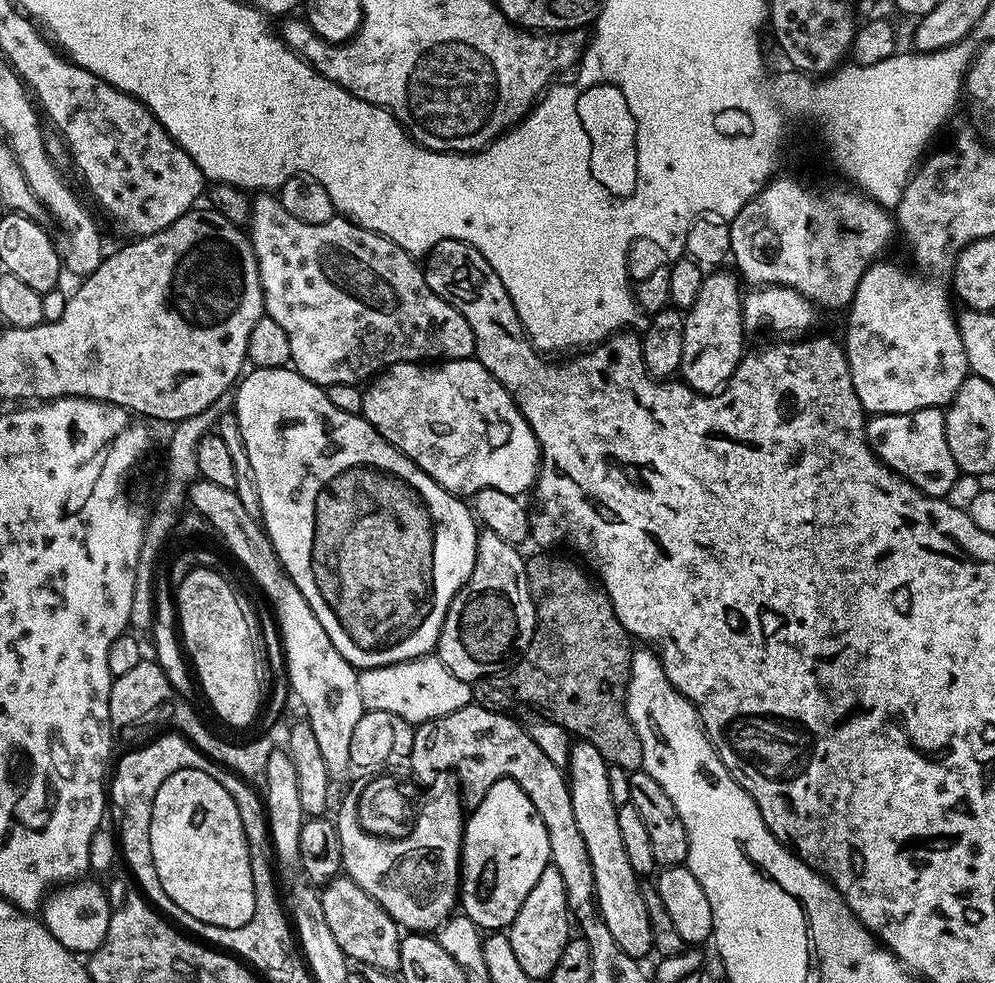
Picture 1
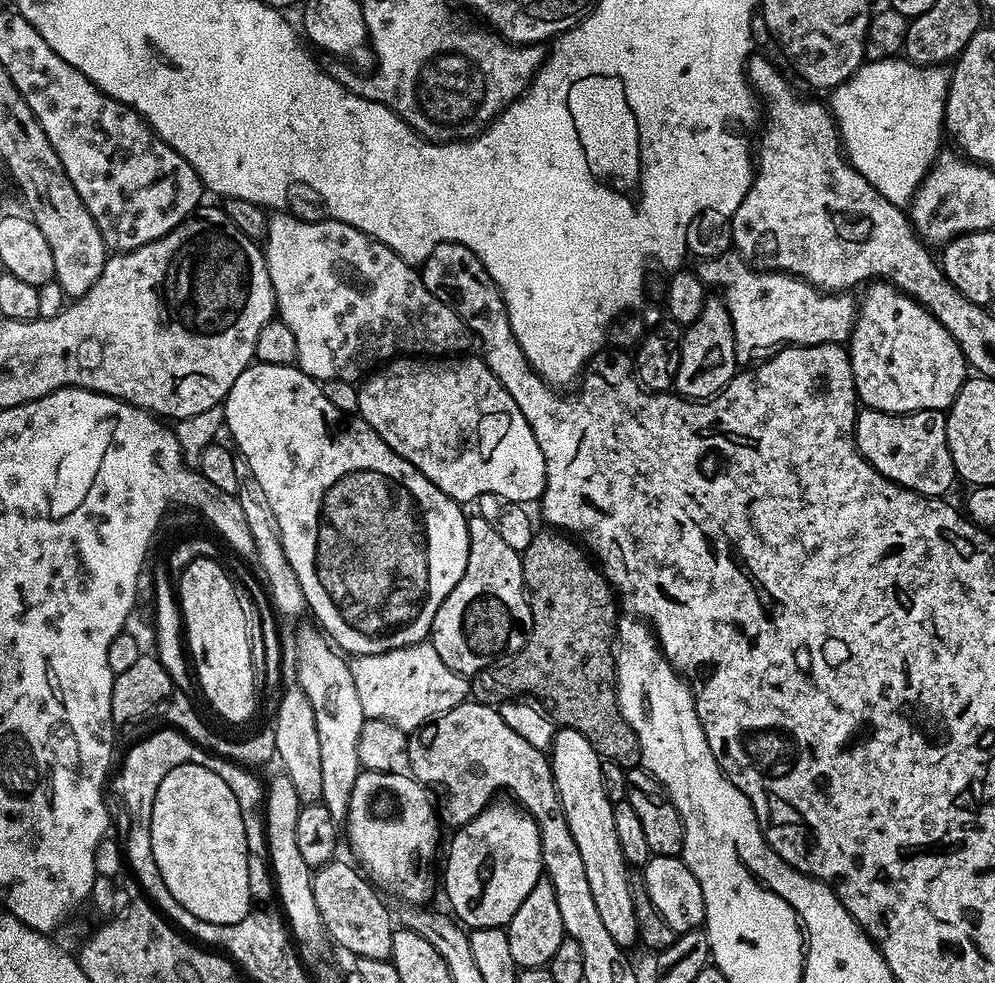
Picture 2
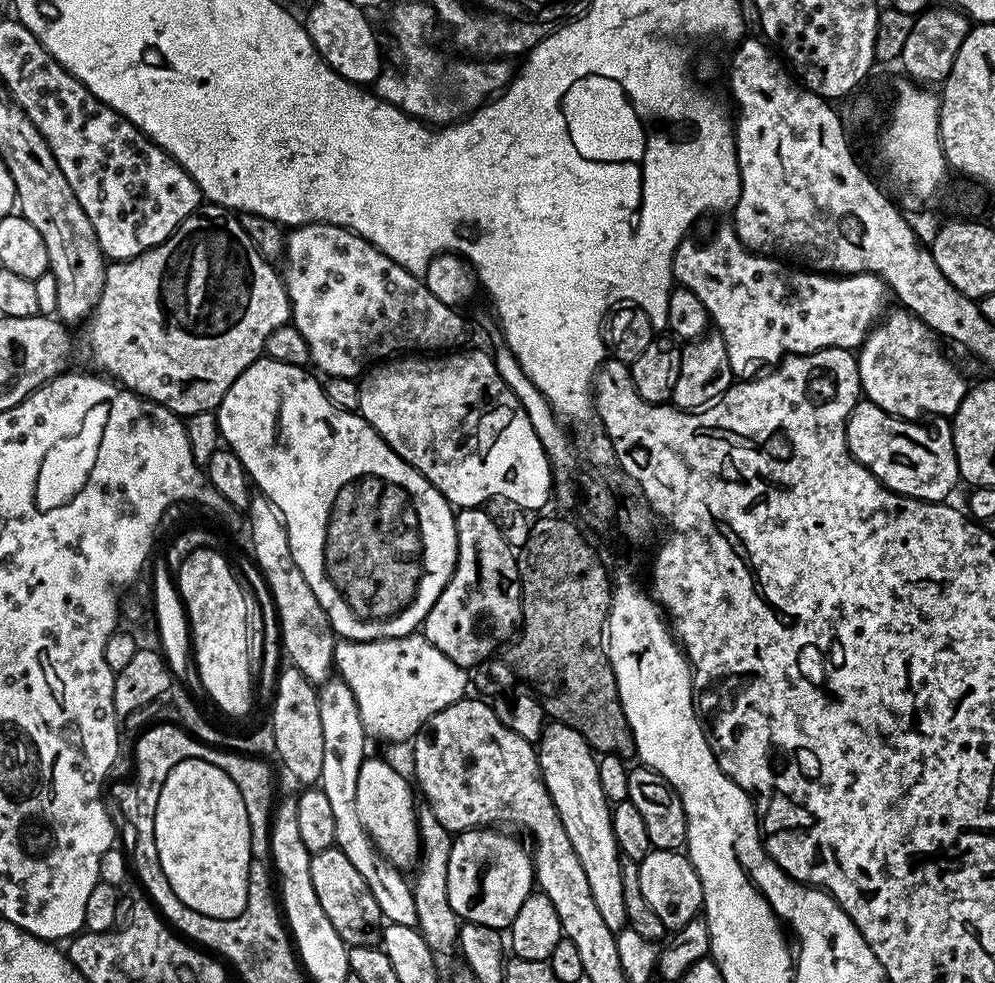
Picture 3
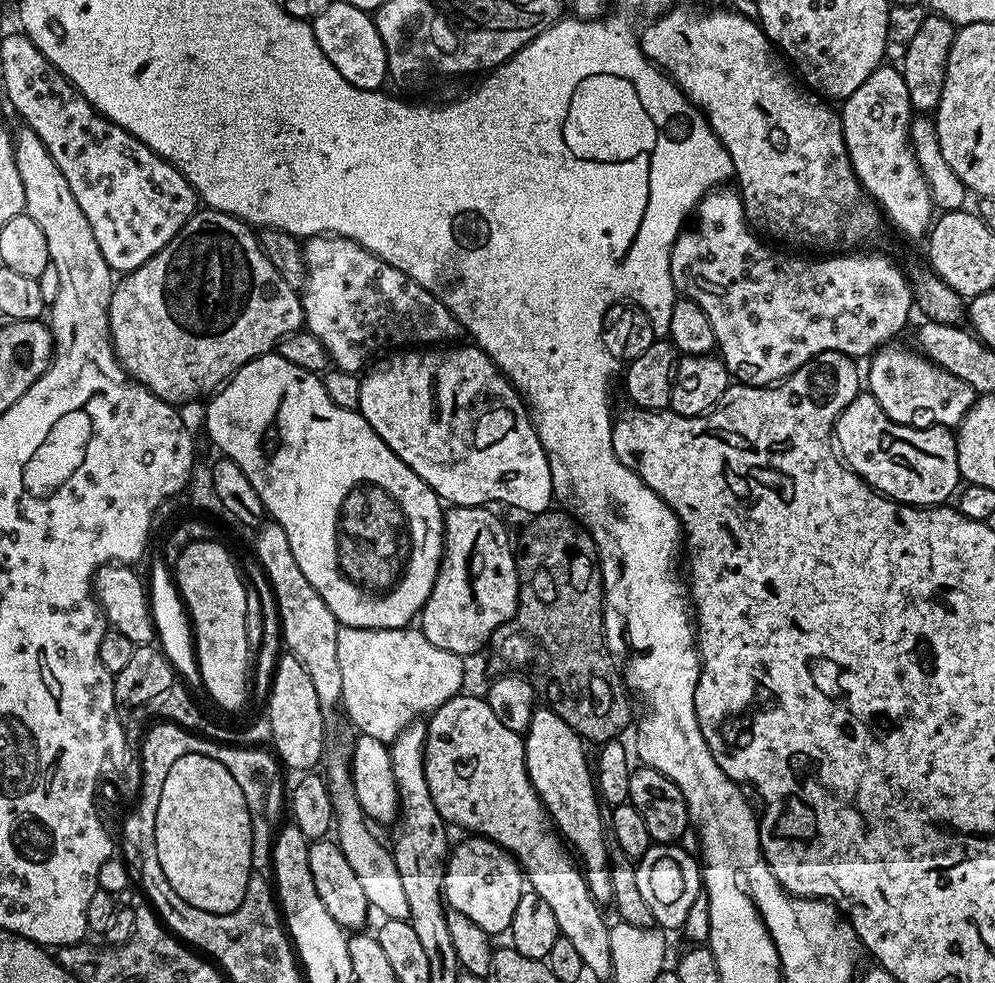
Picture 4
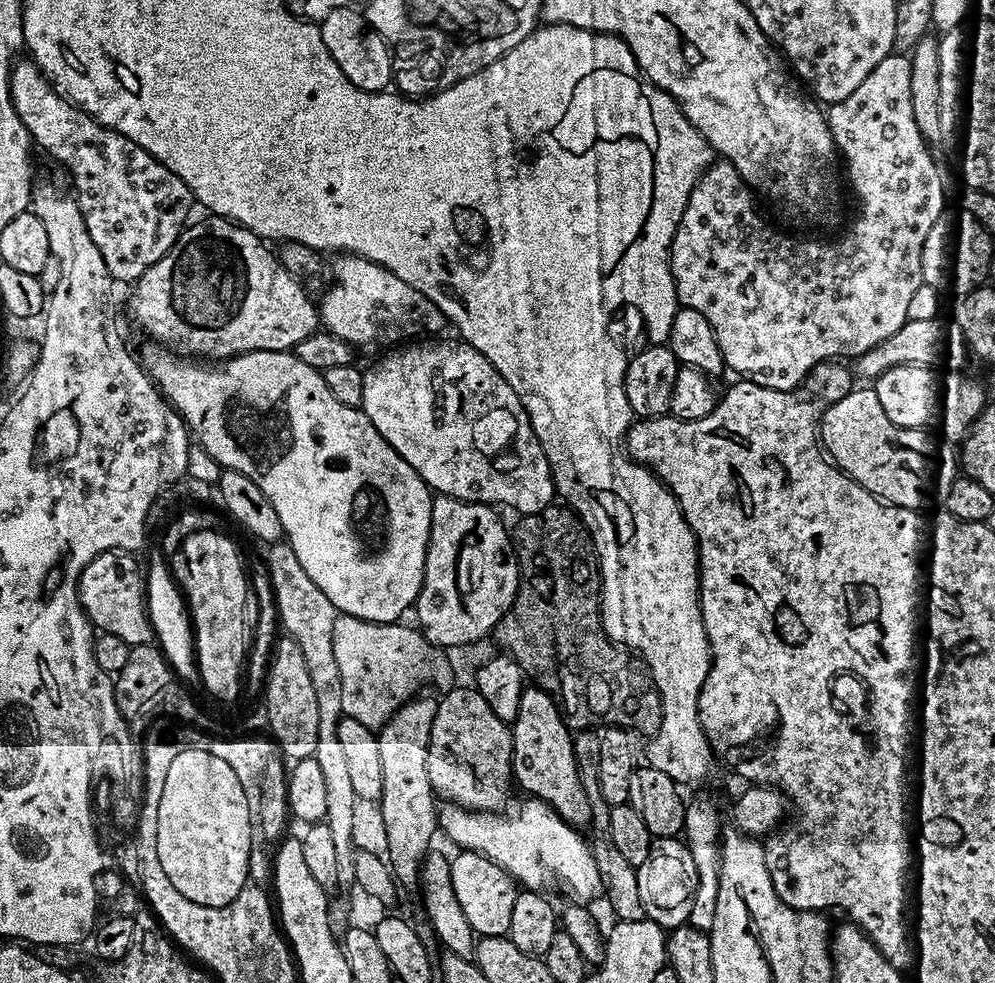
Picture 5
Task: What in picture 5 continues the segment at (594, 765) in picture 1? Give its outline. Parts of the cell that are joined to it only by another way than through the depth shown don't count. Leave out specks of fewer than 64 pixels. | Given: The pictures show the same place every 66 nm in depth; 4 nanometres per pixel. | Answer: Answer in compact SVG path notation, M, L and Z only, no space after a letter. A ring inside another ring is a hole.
M539 686L525 687L522 702L518 704L518 718L510 727L512 729L512 775L515 783L519 787L521 784L528 791L529 797L549 804L567 824L591 825L590 802L586 798L586 790L582 790L582 782L578 778L578 766L574 758L573 733L565 724L564 717L556 709L556 703L553 702L551 694Z

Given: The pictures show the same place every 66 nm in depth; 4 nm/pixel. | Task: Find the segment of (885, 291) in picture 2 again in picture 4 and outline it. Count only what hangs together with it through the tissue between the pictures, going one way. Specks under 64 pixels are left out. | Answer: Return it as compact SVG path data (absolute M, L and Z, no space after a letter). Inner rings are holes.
M896 346L876 349L868 372L866 368L867 391L882 406L883 412L892 421L914 428L926 428L935 423L944 427L957 427L975 400L976 393L973 388L932 364L919 352L899 352L892 347Z

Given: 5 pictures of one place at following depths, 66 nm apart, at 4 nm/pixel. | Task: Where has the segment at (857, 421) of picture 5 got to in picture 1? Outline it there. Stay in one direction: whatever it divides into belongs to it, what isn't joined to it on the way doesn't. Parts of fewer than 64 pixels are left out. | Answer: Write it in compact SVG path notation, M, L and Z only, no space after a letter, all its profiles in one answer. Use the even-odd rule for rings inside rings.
M943 407L922 408L910 413L882 413L873 415L864 425L868 435L868 445L887 468L909 480L915 488L920 488L926 495L941 498L949 495L948 491L955 486L956 476L958 477L954 454L950 454L950 442L946 442L944 413Z

